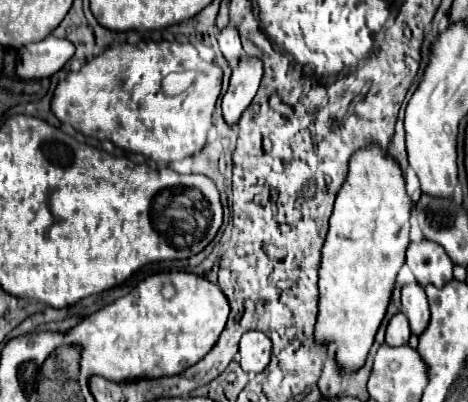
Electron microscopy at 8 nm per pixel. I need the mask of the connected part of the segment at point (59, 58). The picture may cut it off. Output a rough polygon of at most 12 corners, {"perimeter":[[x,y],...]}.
{"perimeter":[[56,36],[26,44],[16,72],[48,78],[74,56],[74,44]]}

